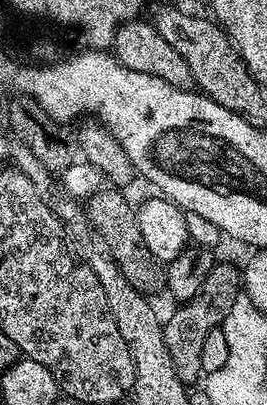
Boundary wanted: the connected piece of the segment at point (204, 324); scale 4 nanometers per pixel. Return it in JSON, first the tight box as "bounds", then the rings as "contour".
{"bounds":[162,262,243,385],"contour":[[[215,262],[212,273],[208,273],[208,281],[200,285],[196,297],[185,300],[167,318],[162,325],[164,345],[168,345],[168,354],[172,357],[172,365],[176,365],[176,373],[183,385],[194,385],[203,374],[200,365],[200,352],[204,349],[204,340],[212,329],[221,327],[222,322],[228,317],[228,309],[239,302],[243,294],[243,272],[230,263]]]}

